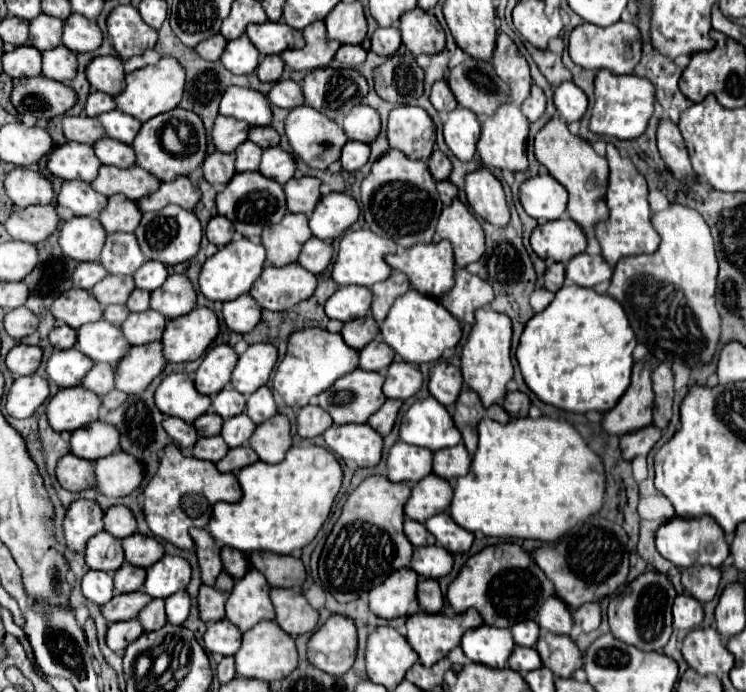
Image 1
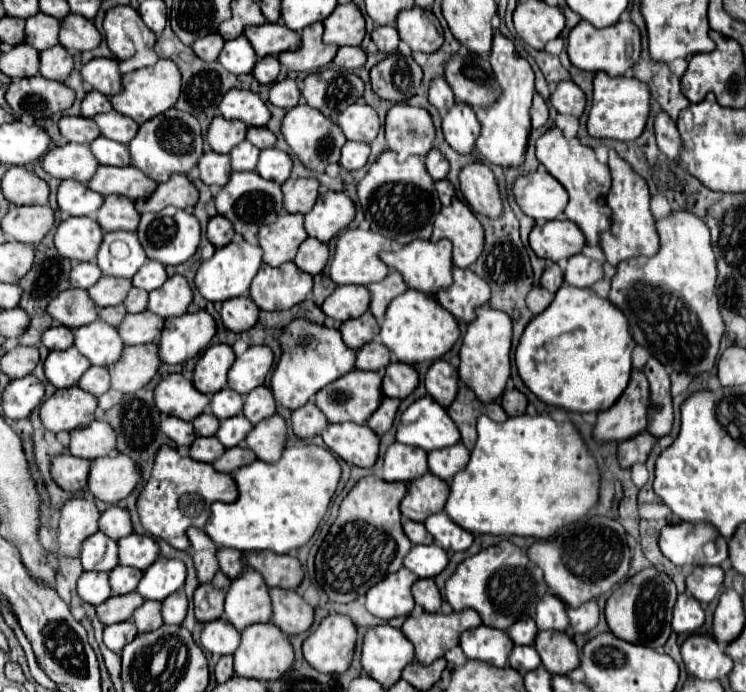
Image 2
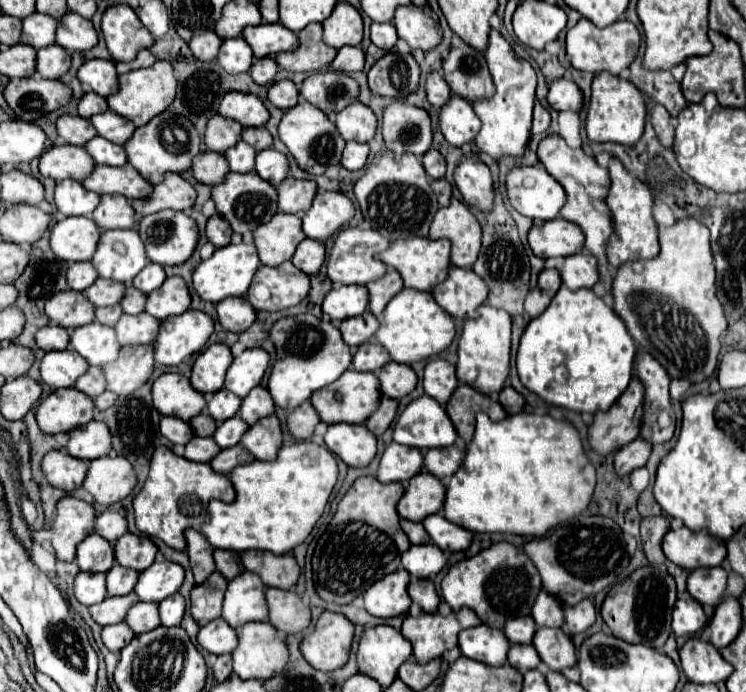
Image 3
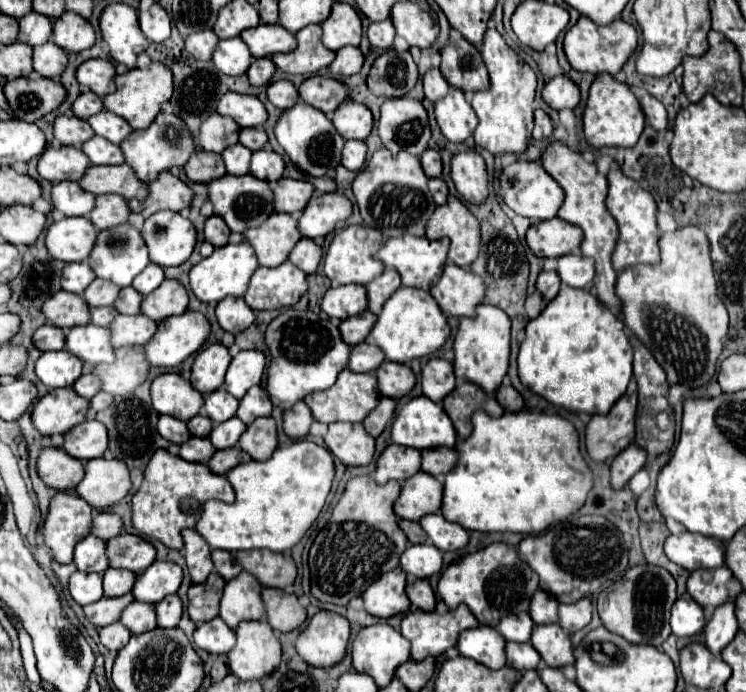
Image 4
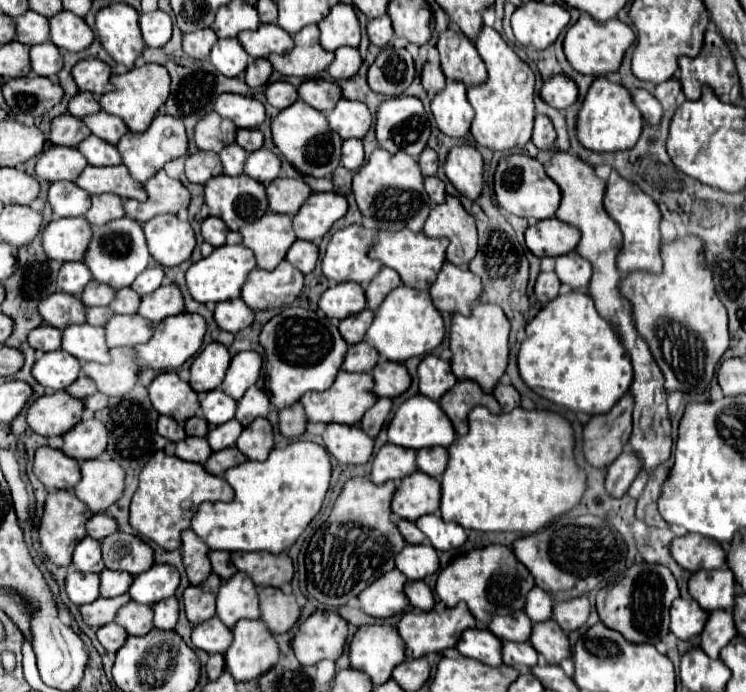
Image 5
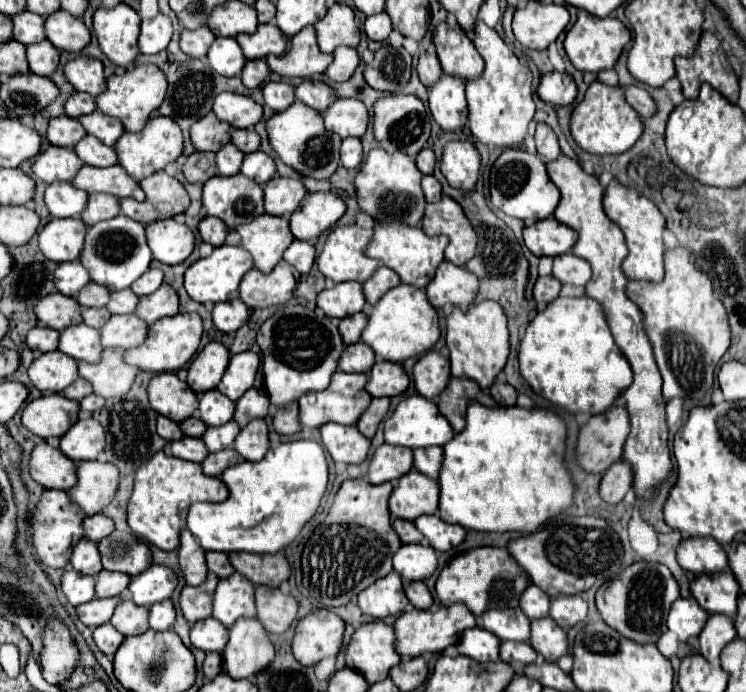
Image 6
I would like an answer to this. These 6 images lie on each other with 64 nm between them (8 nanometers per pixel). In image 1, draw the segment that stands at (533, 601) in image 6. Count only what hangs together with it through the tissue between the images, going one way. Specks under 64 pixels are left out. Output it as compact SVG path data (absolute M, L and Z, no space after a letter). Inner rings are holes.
M556 596L548 598L544 606L540 606L538 626L554 634L570 634L570 628L572 628L570 608Z

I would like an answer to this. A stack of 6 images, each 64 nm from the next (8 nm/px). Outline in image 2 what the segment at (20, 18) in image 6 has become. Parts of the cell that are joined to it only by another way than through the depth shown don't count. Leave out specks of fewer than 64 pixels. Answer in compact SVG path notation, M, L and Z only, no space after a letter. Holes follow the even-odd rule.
M38 12L36 16L30 16L26 20L26 44L30 44L36 50L46 50L58 44L58 30L60 22L52 16L46 16Z

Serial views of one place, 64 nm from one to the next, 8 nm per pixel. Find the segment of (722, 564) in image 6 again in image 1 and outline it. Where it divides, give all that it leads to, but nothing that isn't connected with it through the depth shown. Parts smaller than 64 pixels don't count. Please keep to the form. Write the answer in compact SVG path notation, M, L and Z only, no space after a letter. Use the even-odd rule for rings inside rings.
M704 516L704 518L672 518L670 522L662 524L656 532L656 548L666 560L670 560L672 564L676 564L680 568L694 566L694 564L720 566L730 554L724 532L708 516ZM708 546L712 546L712 554L706 550Z

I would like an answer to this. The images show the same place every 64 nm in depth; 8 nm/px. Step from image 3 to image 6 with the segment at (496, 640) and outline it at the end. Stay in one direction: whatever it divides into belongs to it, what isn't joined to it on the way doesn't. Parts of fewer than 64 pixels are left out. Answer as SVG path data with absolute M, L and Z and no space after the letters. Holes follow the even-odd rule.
M480 626L464 630L458 642L458 652L476 662L496 662L498 648L500 648L500 640L494 634L488 634L488 630Z

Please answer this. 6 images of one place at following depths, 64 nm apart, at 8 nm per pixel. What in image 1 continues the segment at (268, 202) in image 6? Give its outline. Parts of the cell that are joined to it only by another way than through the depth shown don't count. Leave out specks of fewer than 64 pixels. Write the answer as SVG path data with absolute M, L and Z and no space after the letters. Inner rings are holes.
M292 178L284 184L286 206L290 212L310 214L320 200L320 180L318 178Z

